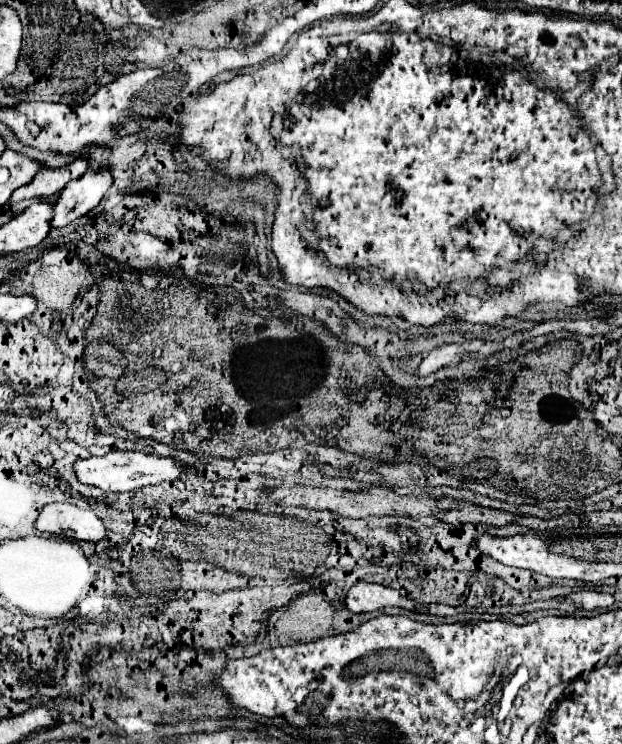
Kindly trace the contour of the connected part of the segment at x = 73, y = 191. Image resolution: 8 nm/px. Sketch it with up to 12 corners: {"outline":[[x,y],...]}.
{"outline":[[86,171],[58,193],[50,229],[102,201],[112,175]]}

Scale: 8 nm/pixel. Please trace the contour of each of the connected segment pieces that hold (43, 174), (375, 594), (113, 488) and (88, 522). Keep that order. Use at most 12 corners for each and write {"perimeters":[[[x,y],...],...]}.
{"perimeters":[[[40,169],[16,189],[8,203],[58,193],[54,175]],[[356,583],[344,599],[352,613],[382,607],[414,609],[396,589]],[[144,451],[72,465],[78,481],[126,493],[180,479],[186,465]],[[48,503],[34,527],[78,541],[106,533],[92,509]]]}

